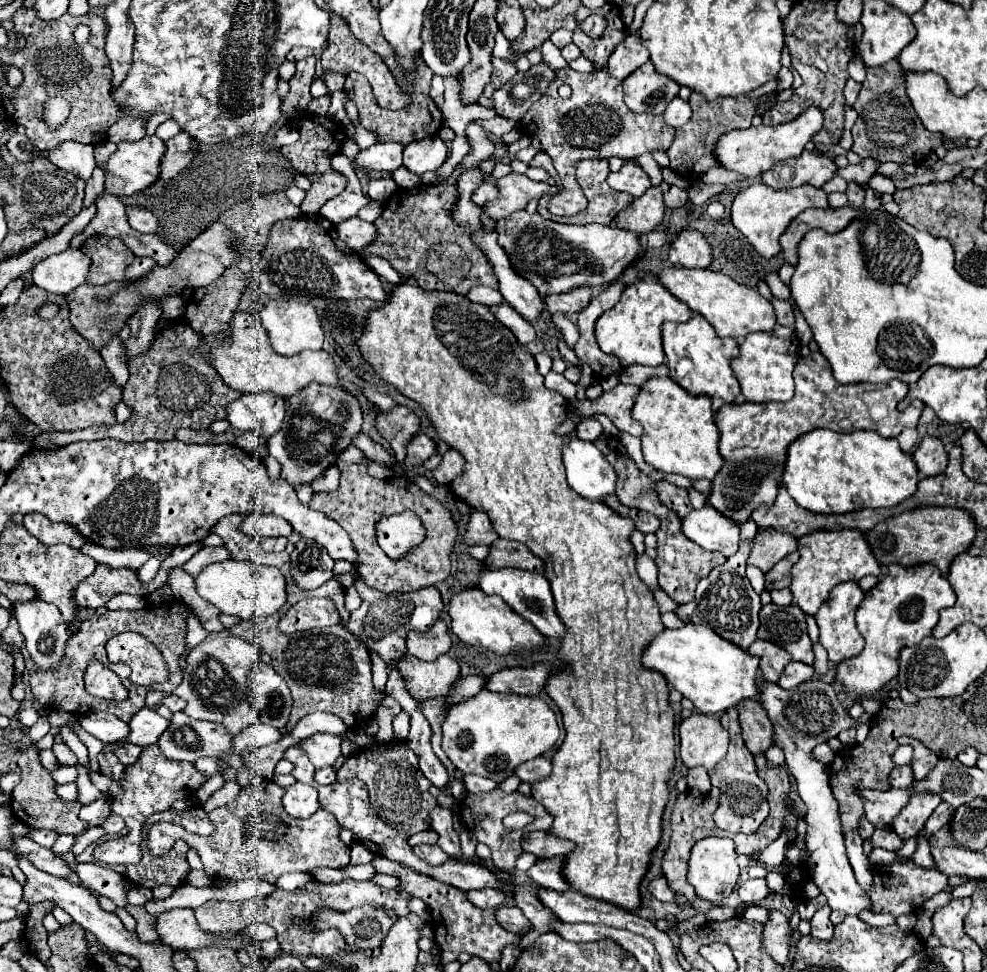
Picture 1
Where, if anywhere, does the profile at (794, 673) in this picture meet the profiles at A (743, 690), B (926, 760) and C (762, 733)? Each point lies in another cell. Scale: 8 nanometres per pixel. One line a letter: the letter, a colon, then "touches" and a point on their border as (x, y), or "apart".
A: apart
B: apart
C: apart

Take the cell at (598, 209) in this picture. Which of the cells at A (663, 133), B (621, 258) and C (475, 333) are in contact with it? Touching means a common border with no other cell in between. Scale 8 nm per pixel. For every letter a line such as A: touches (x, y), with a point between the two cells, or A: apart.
A: touches (580, 188)
B: touches (582, 224)
C: apart

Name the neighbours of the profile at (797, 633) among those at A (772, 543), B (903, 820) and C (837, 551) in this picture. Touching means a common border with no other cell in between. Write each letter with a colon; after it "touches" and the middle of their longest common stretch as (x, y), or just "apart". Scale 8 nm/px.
A: apart
B: apart
C: touches (799, 609)

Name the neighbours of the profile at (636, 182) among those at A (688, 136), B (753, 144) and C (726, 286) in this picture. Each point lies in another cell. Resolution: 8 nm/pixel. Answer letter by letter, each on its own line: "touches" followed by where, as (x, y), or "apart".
A: apart
B: apart
C: apart

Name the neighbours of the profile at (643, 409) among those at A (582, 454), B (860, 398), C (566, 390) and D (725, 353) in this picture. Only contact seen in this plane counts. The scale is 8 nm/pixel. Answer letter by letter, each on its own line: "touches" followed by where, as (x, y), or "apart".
A: apart
B: touches (718, 440)
C: apart
D: touches (685, 390)

